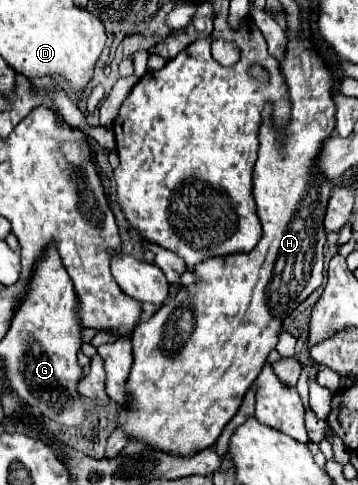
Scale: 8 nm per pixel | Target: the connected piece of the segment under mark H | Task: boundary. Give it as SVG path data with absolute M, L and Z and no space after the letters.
M306 18L302 22L302 36L296 38L288 34L286 60L280 62L280 68L292 100L292 120L286 128L286 140L280 140L268 122L270 108L264 110L260 152L254 166L254 200L264 230L260 242L250 252L218 256L196 264L194 274L198 276L198 282L186 286L174 300L158 308L150 320L138 322L132 332L134 364L130 378L126 380L128 402L118 414L118 424L132 440L166 454L190 458L198 450L216 444L224 426L238 412L246 390L256 380L270 350L276 346L284 316L322 284L322 248L326 242L322 220L332 184L314 168L314 158L318 156L322 142L334 130L336 106L332 88L336 78L312 50Z

